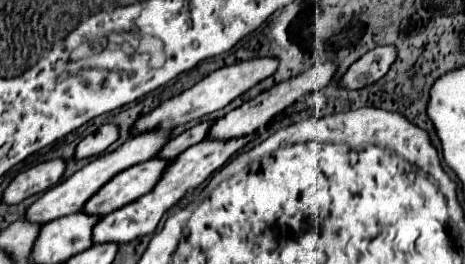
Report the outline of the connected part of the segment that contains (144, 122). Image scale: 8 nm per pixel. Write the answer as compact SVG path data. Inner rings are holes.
M256 58L256 60L246 60L246 62L236 62L232 66L224 66L220 70L214 70L212 74L208 74L204 80L200 80L198 84L194 84L192 88L184 90L182 94L162 102L156 110L152 110L150 114L142 116L136 124L134 124L134 134L138 132L146 132L146 130L154 130L154 128L166 128L172 130L184 122L202 118L210 112L222 110L224 106L228 106L234 98L238 98L240 94L248 92L252 86L256 86L258 82L262 82L264 78L272 76L278 68L278 58Z

